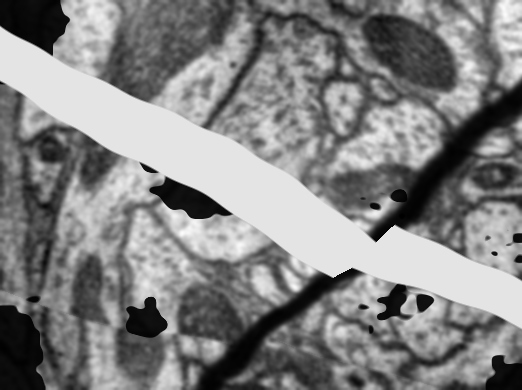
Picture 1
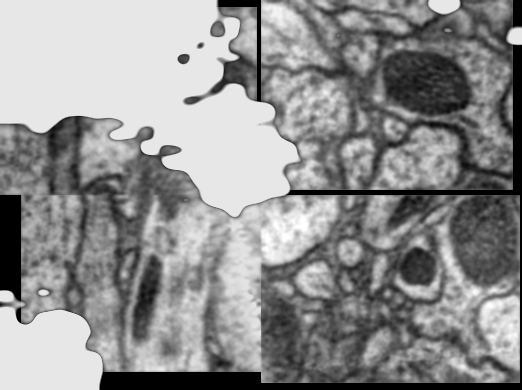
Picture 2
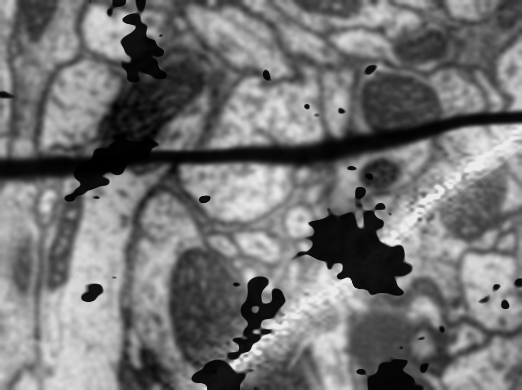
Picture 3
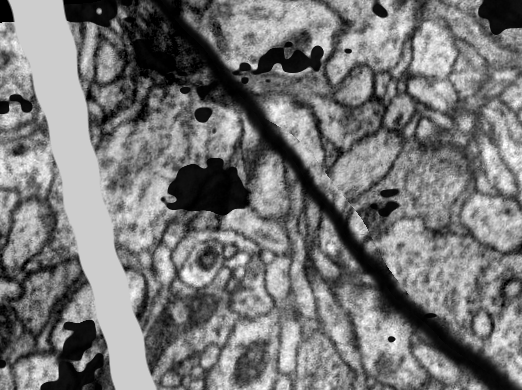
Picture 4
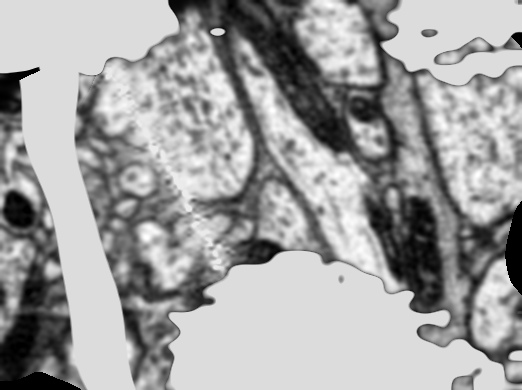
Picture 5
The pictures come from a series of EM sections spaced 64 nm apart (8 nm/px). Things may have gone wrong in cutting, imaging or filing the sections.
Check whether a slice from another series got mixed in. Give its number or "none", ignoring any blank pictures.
4

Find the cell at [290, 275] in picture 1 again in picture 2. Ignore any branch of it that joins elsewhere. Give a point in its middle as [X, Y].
[345, 283]

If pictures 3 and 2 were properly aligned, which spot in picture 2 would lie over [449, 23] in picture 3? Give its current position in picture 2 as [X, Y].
[471, 2]

